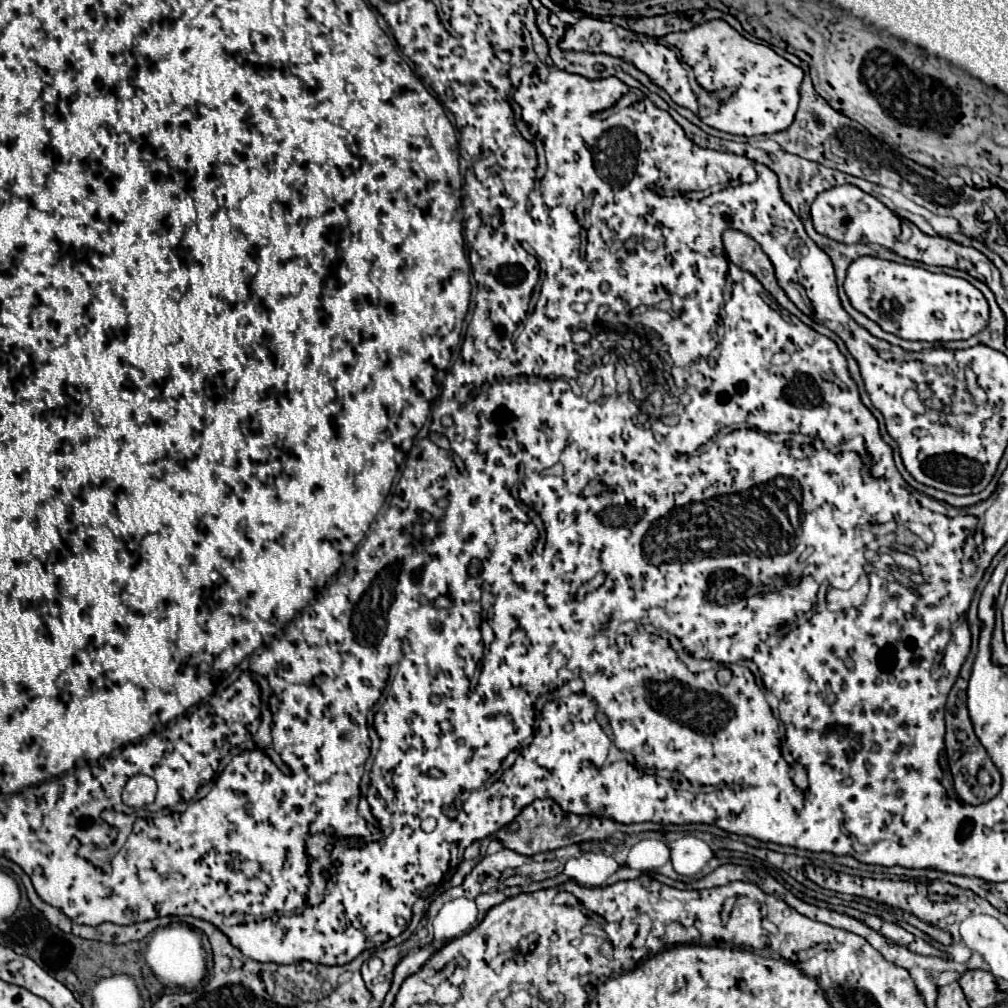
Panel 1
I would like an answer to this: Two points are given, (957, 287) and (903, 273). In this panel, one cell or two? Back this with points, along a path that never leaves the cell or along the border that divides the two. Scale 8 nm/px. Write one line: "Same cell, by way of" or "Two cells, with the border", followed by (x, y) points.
Same cell, by way of (930, 279)

